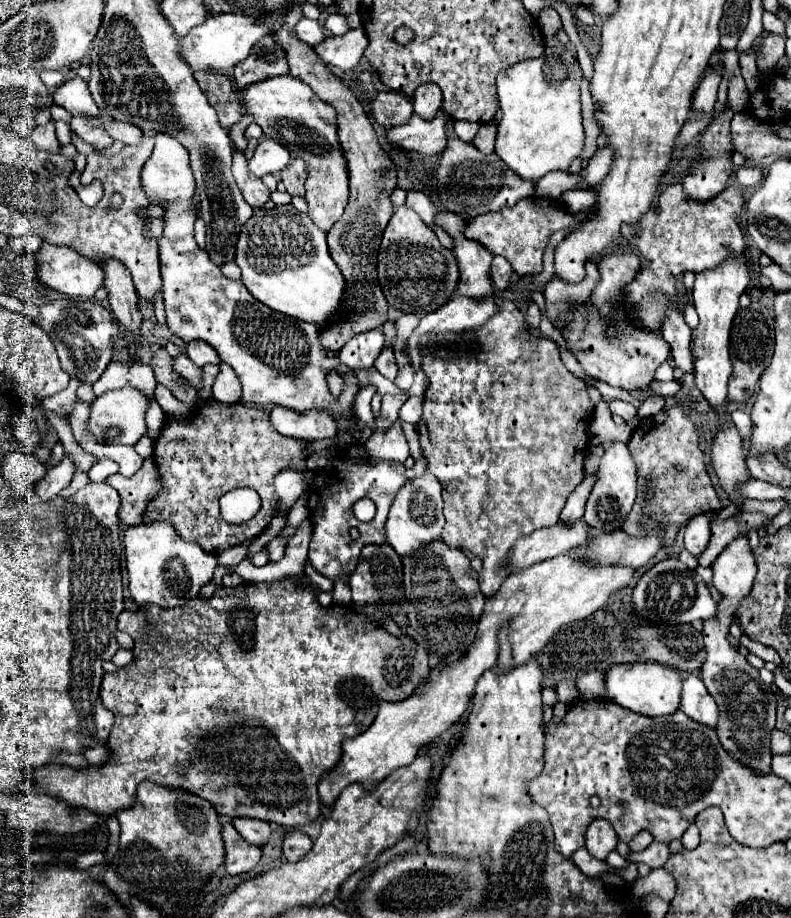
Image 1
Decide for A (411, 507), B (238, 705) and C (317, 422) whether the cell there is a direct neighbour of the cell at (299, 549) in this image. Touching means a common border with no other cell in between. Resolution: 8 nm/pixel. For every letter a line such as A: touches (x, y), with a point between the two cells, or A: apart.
A: apart
B: touches (276, 581)
C: apart

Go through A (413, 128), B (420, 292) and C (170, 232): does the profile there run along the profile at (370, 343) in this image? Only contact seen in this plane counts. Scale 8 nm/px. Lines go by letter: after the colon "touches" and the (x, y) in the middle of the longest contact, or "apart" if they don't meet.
A: apart
B: apart
C: touches (343, 362)

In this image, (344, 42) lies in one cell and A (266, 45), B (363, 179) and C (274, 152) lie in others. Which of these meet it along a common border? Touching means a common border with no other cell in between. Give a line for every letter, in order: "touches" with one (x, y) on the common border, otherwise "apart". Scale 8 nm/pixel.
A: apart
B: touches (316, 55)
C: apart

